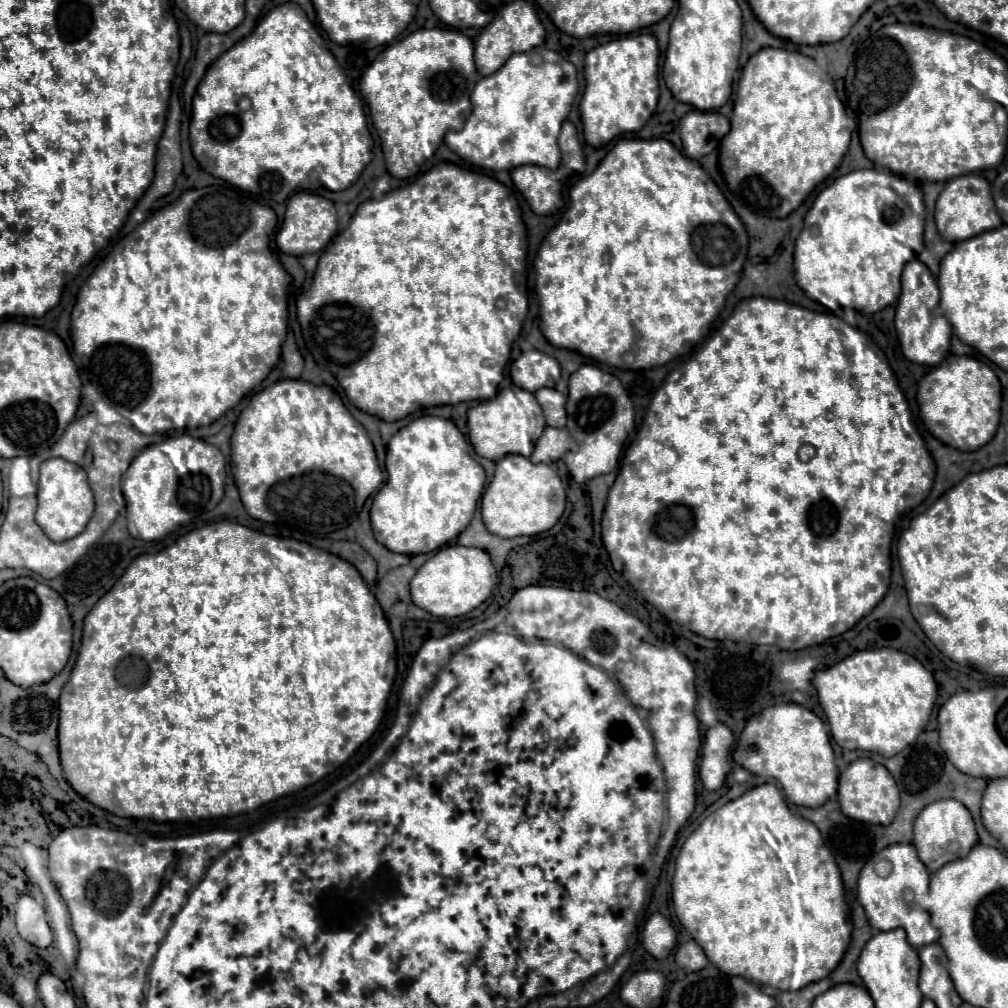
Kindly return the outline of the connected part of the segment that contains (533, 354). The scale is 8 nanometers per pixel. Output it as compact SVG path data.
M531 349L511 363L509 373L517 387L535 393L541 387L555 387L561 377L561 367L557 359Z

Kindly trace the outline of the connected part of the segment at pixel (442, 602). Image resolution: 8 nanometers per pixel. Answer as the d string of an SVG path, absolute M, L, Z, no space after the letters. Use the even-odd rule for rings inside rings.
M447 545L429 557L411 581L411 599L417 607L435 617L459 617L479 607L493 591L497 571L491 557L483 549Z

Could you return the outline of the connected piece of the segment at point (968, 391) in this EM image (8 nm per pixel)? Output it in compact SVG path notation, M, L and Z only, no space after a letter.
M949 355L941 365L937 365L919 381L917 403L921 419L933 437L949 447L975 451L993 439L999 425L1001 383L993 369L985 363L967 355Z

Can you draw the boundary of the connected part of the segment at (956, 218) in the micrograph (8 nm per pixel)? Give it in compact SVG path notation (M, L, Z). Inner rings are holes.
M961 175L955 177L951 181L947 181L945 189L941 191L939 199L937 199L937 209L935 209L935 221L937 221L937 229L941 233L941 237L949 243L957 243L957 241L965 241L969 237L975 237L977 233L983 231L991 231L1001 227L1003 221L995 209L993 197L991 197L991 185L985 177L981 175Z

